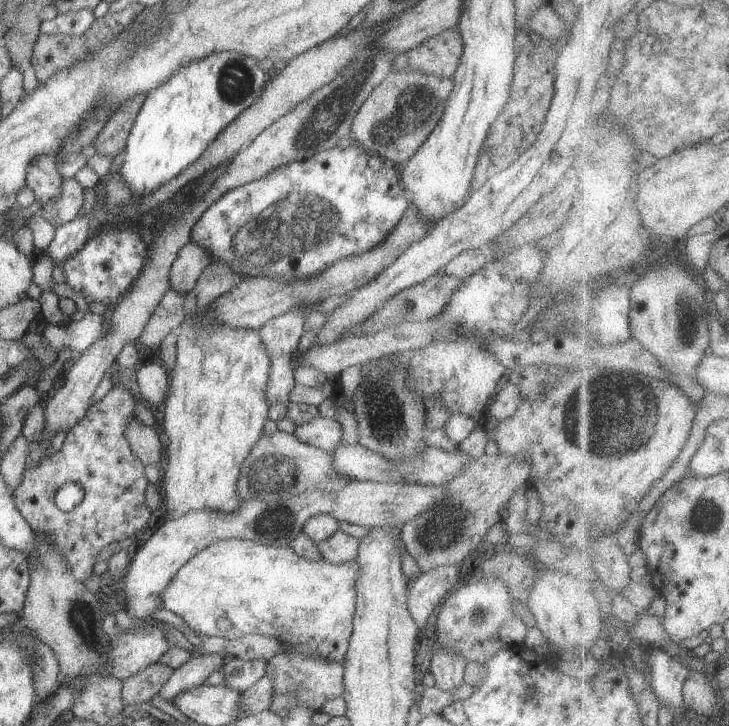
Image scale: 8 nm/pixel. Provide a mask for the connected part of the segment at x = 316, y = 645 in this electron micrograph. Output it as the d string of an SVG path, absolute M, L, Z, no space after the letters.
M246 539L218 540L209 543L190 558L162 592L162 608L178 614L189 628L205 637L226 640L244 636L268 636L284 642L284 654L303 654L343 662L354 630L358 562L332 564L324 557L306 560L289 545L266 546Z

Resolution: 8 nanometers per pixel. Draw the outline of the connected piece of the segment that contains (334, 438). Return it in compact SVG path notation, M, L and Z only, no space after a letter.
M320 415L300 426L292 433L300 442L330 450L332 452L342 442L342 426L337 420L328 420Z

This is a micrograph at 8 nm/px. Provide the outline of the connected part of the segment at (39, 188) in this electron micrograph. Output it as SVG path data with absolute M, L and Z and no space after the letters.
M54 156L36 158L26 172L26 185L35 194L35 199L46 206L50 200L60 196L63 178L56 168Z

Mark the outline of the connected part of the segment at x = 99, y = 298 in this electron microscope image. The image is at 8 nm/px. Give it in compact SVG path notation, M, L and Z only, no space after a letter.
M130 228L102 229L62 265L66 284L74 292L80 292L87 302L117 303L144 268L146 254L146 244Z

